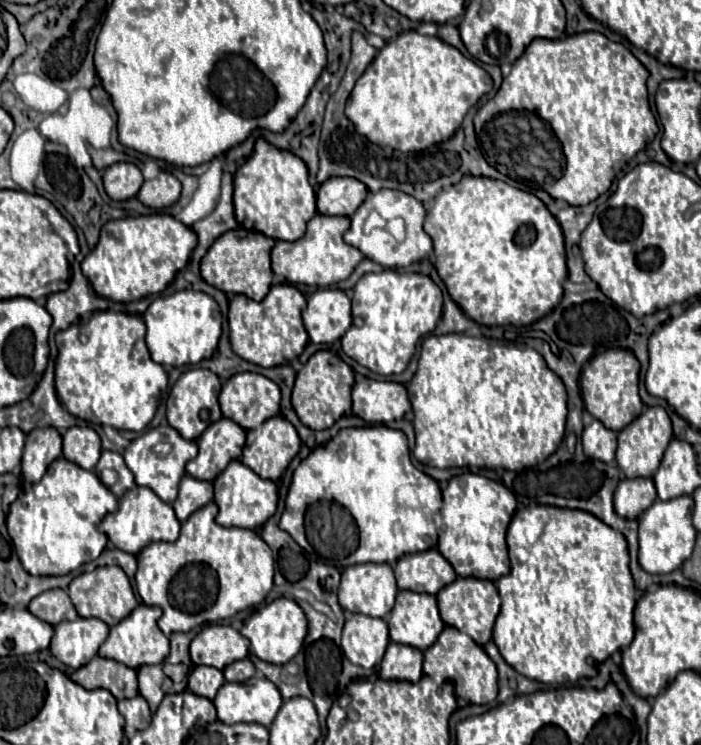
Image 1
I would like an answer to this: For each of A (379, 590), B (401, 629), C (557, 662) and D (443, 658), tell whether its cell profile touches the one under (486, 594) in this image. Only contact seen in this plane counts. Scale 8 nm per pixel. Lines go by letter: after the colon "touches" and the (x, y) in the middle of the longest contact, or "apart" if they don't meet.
A: apart
B: touches (439, 612)
C: touches (499, 608)
D: touches (466, 634)

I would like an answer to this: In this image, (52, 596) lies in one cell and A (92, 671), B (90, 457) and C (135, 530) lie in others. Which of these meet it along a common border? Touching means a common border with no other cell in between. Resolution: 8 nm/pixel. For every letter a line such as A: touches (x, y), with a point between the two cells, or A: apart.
A: apart
B: apart
C: apart

